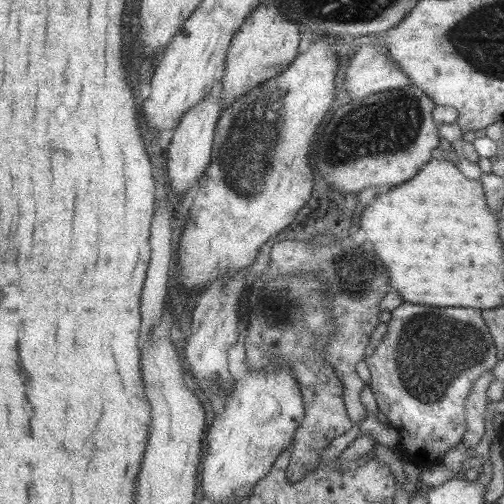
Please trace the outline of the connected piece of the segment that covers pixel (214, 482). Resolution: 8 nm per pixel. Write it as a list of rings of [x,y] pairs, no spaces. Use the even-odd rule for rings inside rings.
[[[281,363],[279,367],[269,371],[247,369],[245,377],[233,383],[231,393],[225,397],[223,412],[214,415],[205,436],[207,454],[201,461],[200,484],[203,496],[210,496],[214,503],[244,503],[255,483],[269,473],[277,456],[289,448],[293,432],[301,424],[304,413],[301,391],[289,363]]]

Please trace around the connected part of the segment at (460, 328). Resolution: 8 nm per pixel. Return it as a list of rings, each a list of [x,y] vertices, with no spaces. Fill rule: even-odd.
[[[402,301],[391,312],[386,332],[364,361],[370,372],[369,386],[389,426],[399,433],[397,452],[405,462],[429,468],[441,461],[451,446],[462,442],[465,432],[465,398],[471,392],[473,382],[485,371],[491,370],[497,360],[497,351],[487,326],[481,319],[480,310],[462,307],[437,307],[407,304]]]

